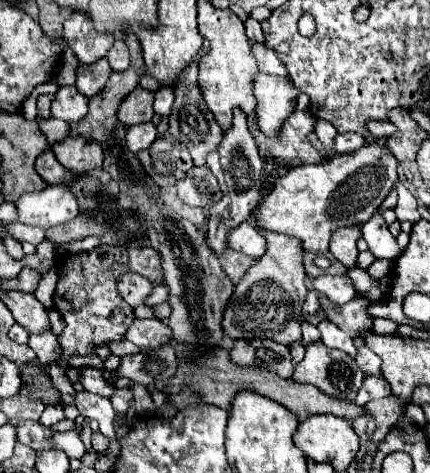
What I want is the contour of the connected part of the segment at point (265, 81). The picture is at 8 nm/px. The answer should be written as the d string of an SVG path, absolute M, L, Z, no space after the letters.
M257 73L255 97L257 97L257 121L265 135L275 135L281 123L295 111L299 91L289 77Z

